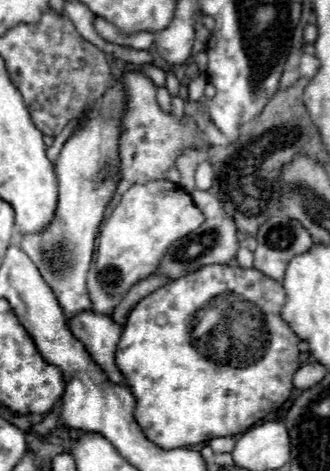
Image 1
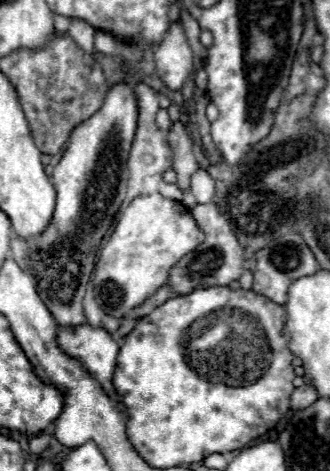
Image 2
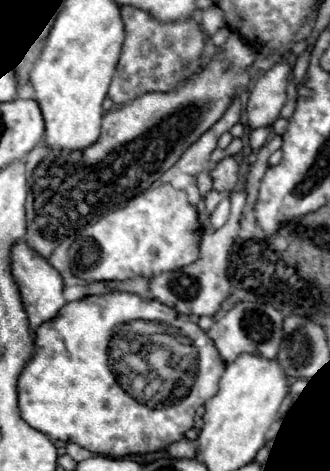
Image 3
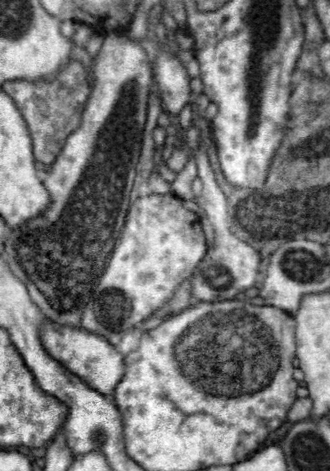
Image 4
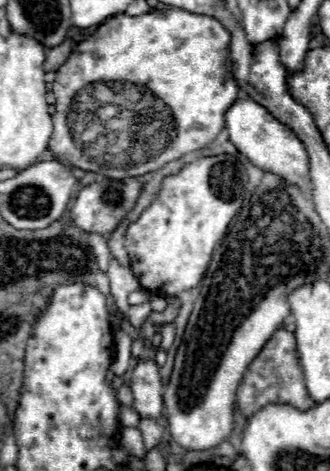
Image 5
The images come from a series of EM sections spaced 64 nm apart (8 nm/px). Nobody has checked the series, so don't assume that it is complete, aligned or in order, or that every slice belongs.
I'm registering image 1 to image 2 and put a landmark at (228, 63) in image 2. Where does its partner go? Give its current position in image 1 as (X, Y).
(228, 46)

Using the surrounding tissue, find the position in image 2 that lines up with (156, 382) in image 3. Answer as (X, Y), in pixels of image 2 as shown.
(240, 362)

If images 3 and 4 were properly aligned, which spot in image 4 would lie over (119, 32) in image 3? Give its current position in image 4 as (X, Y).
(11, 103)

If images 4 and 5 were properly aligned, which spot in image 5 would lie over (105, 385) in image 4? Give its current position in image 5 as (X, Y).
(243, 105)

